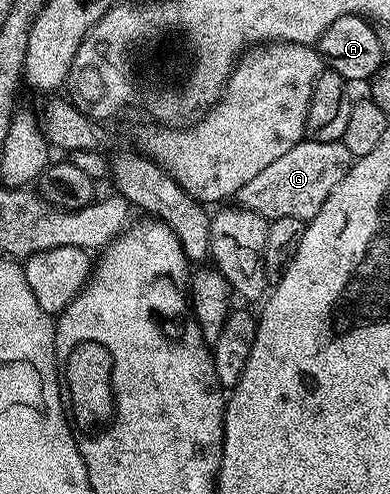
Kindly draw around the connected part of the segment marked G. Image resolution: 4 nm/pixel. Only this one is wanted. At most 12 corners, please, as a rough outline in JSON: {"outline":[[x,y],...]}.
{"outline":[[302,139],[236,204],[308,223],[354,160],[340,141]]}

